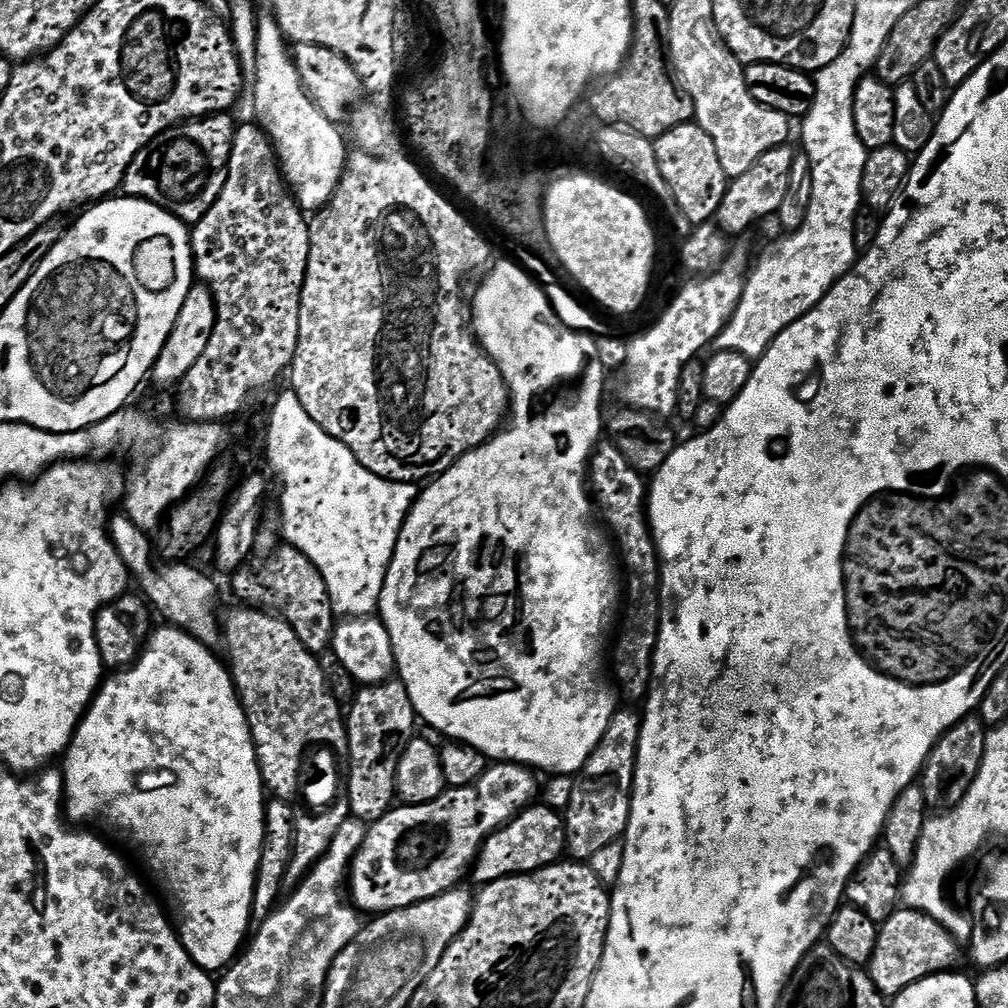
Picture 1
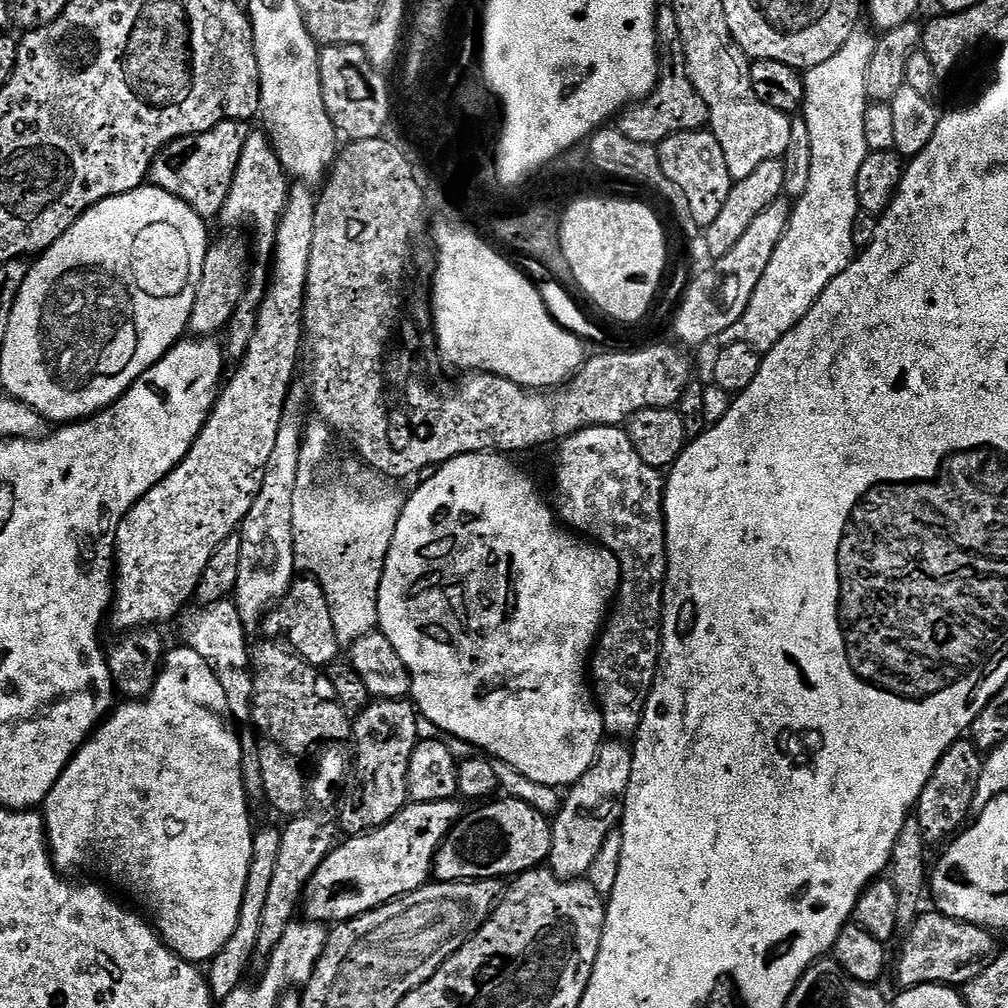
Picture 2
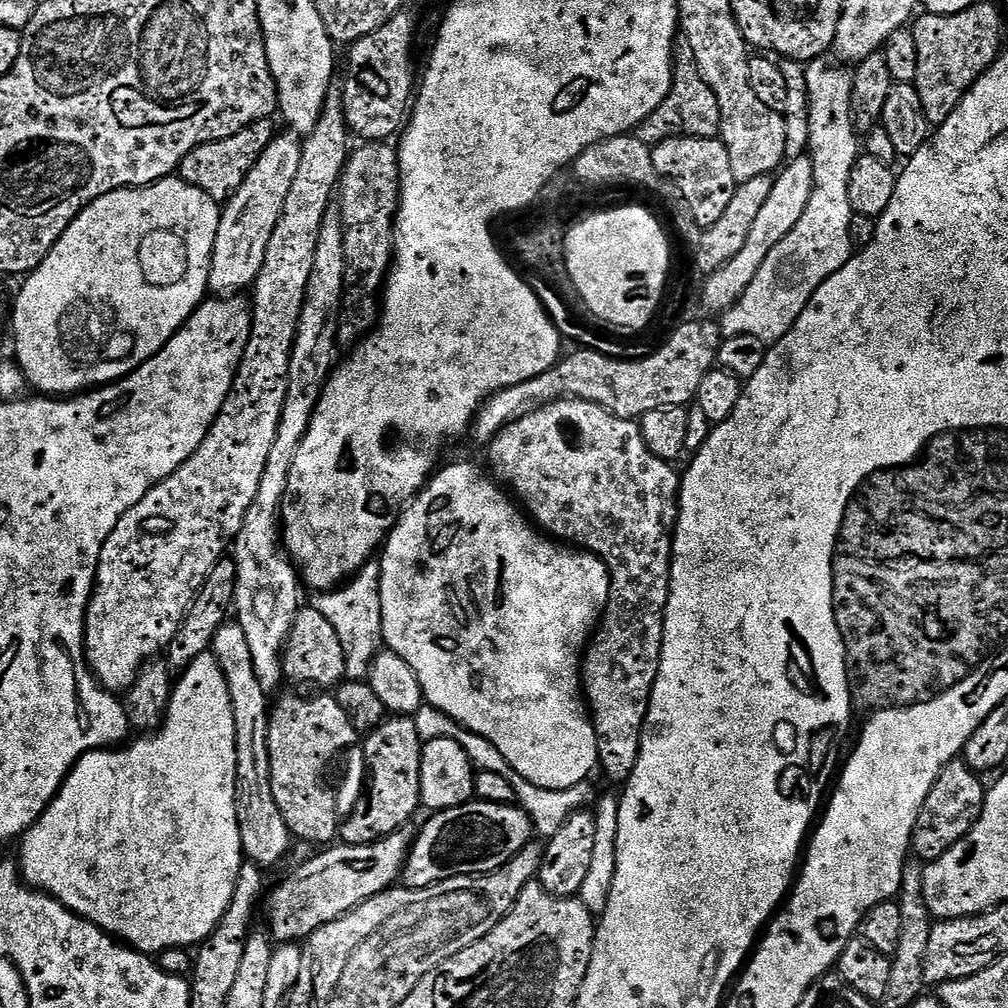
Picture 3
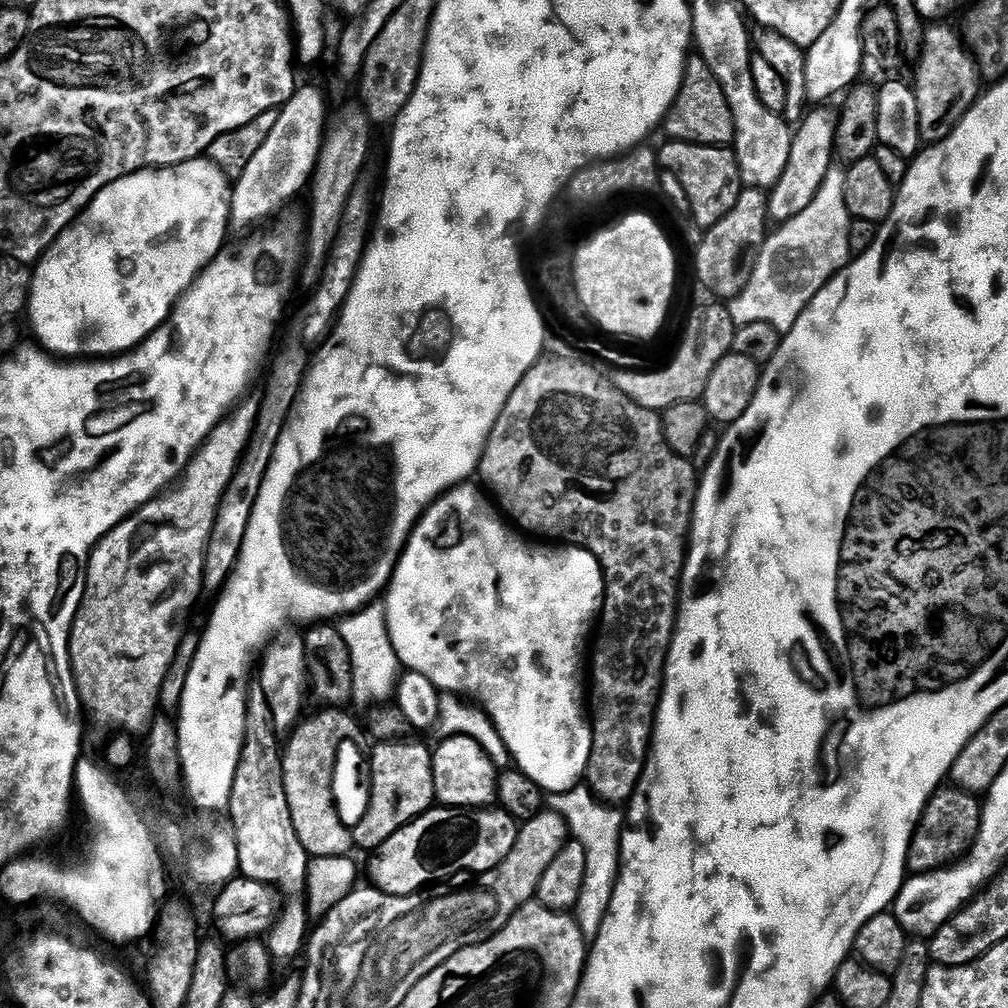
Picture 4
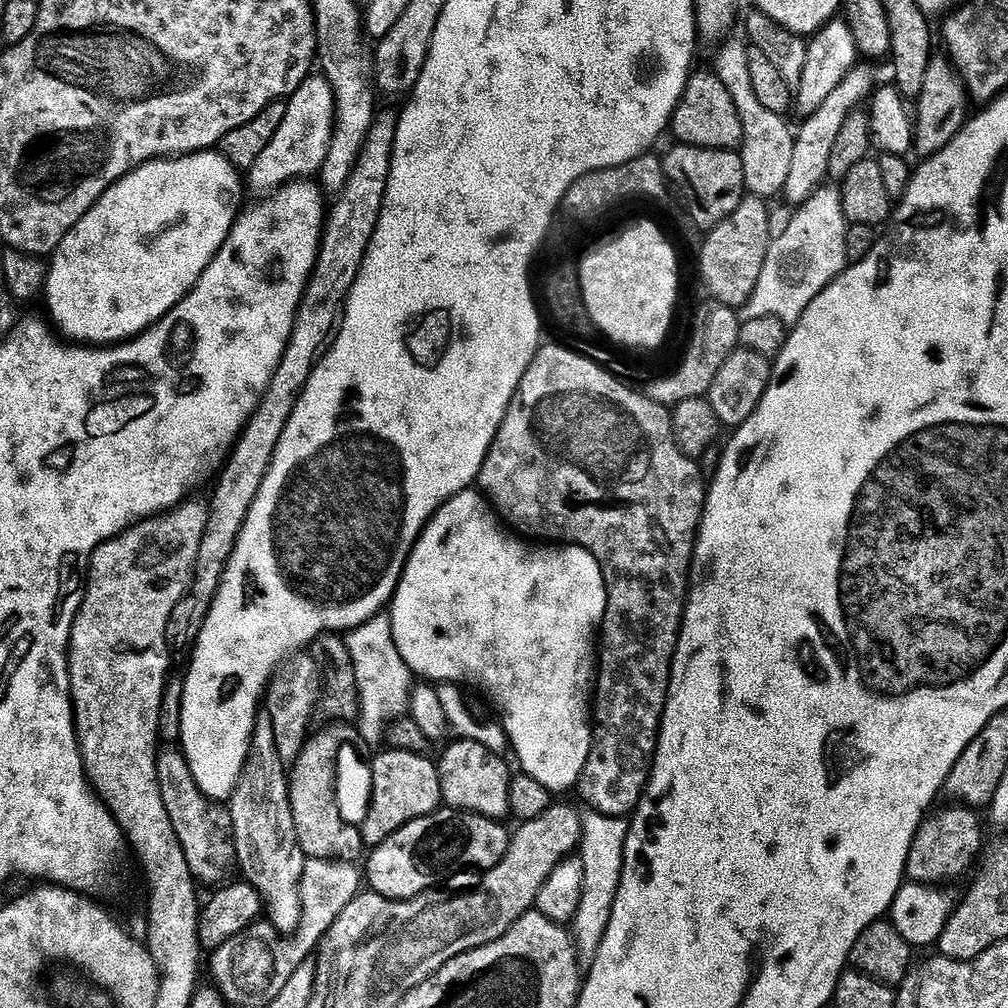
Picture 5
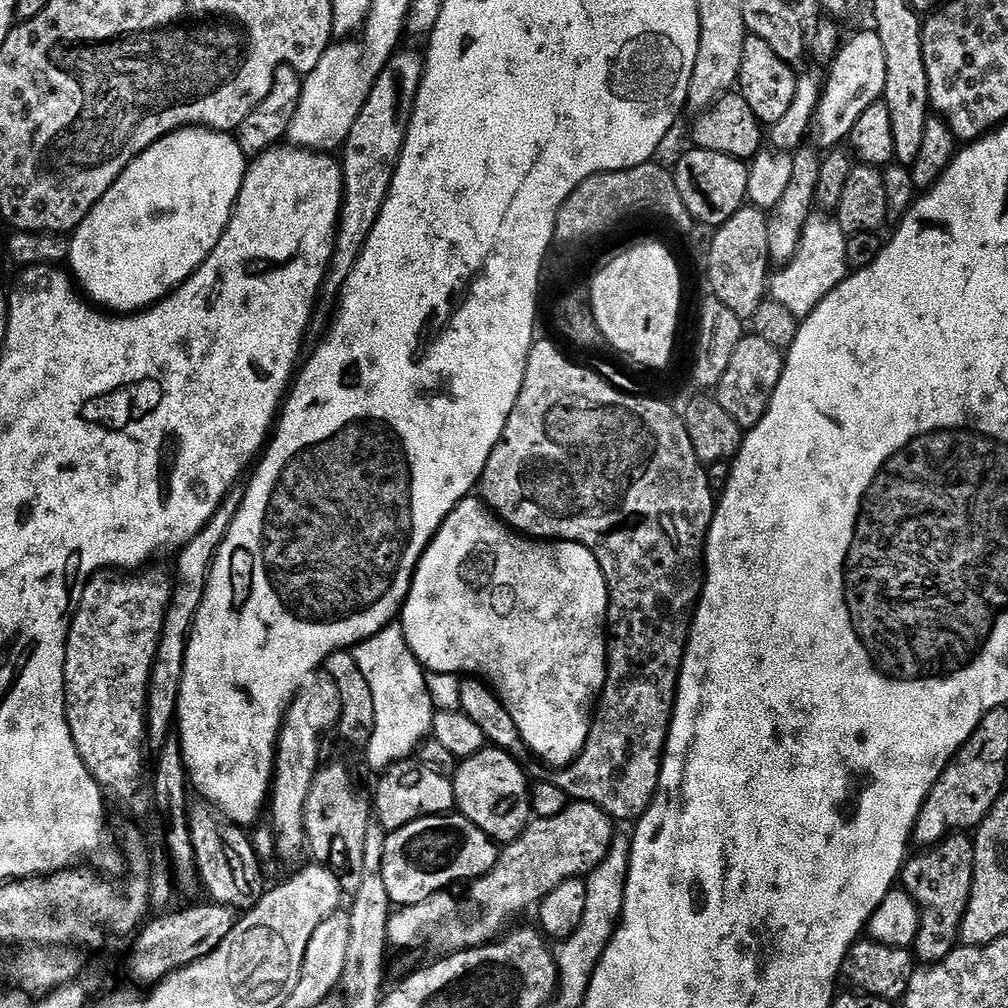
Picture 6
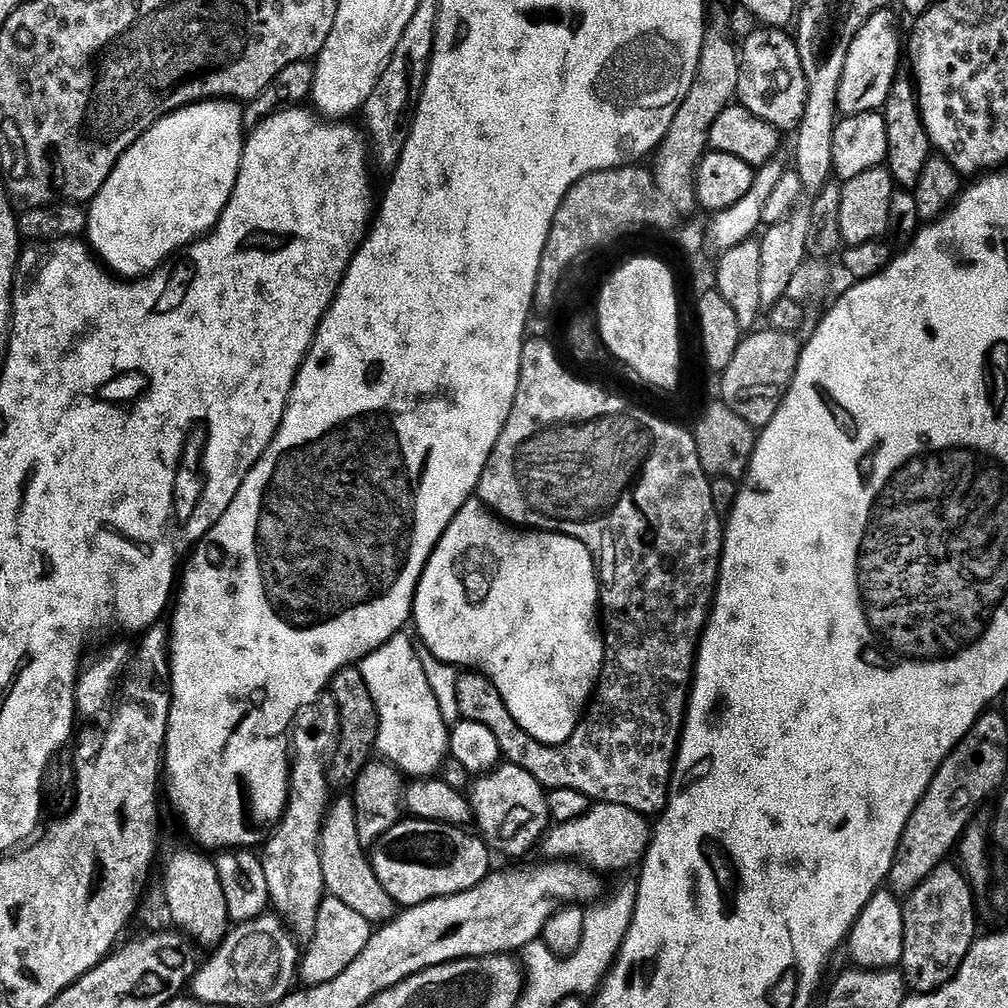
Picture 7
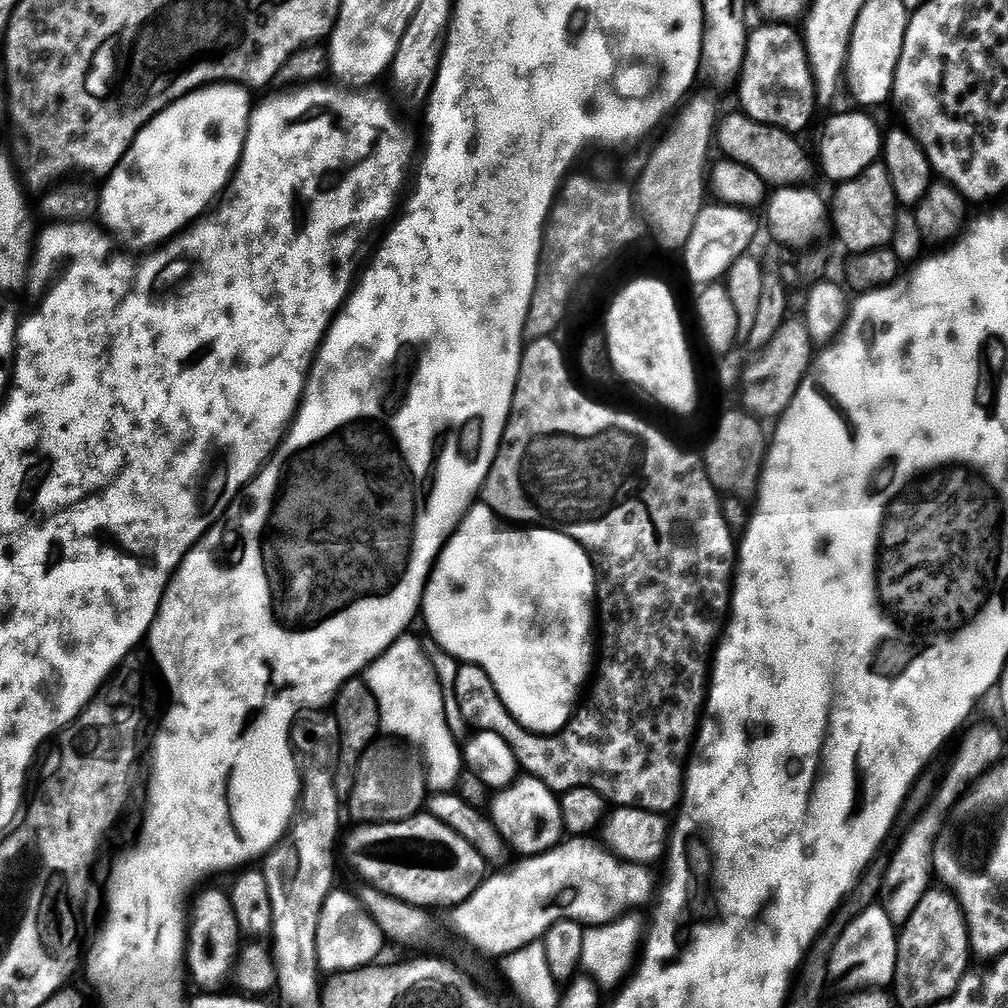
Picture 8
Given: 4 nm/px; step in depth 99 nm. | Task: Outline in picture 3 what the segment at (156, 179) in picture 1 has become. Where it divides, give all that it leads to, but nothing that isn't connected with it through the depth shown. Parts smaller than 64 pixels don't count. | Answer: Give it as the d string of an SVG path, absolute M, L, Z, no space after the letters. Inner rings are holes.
M271 119L259 120L234 134L230 138L215 140L209 144L198 146L180 164L179 179L185 180L190 186L202 190L214 201L226 202L246 182L246 174L258 162L258 158L270 146L272 137L277 135L278 128L272 125Z

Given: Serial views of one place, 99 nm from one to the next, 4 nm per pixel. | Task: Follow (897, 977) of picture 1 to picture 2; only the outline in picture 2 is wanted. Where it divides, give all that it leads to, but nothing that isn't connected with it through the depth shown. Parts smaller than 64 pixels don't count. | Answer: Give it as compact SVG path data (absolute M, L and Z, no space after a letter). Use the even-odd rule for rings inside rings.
M935 910L927 912L917 916L911 928L907 929L905 936L908 937L900 952L901 989L916 988L920 984L967 986L995 962L998 955L997 937L987 928L951 920Z

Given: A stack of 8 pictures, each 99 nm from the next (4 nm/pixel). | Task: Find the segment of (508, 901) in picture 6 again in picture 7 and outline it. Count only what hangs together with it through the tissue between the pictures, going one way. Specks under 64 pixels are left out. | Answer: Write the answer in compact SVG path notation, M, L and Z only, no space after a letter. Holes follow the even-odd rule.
M593 803L586 814L574 822L553 823L544 833L542 849L549 861L564 862L571 858L597 873L616 872L619 868L639 865L652 841L653 825L649 817L617 804Z

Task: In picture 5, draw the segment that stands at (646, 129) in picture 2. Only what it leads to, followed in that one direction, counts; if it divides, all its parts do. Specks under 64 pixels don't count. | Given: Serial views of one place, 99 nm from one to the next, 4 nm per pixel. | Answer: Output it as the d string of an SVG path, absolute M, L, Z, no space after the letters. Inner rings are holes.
M699 70L693 71L688 78L688 85L684 88L684 93L680 99L680 103L676 106L676 113L672 115L672 123L670 125L671 135L676 135L675 138L681 144L689 144L695 148L717 148L718 150L726 150L731 152L733 150L739 149L744 142L744 131L742 130L742 118L738 118L738 106L734 106L734 98L730 98L730 90L726 90L726 86L722 86L722 82L715 74L711 71L699 72Z

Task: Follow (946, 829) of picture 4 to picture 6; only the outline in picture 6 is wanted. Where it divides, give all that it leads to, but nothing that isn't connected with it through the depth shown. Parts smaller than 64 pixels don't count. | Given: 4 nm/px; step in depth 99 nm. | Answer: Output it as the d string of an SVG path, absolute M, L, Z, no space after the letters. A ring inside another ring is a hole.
M968 834L947 836L942 842L920 850L916 857L913 855L902 869L902 887L920 911L914 956L921 965L931 966L942 962L960 944L962 918L968 909L974 882L972 842L973 837Z

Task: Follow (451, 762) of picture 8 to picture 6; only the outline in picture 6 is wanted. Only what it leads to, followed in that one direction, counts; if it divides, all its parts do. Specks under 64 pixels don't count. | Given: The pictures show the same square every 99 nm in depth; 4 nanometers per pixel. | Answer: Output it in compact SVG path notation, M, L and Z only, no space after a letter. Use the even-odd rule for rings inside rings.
M399 623L387 624L381 632L356 645L354 655L358 670L362 670L370 694L374 696L374 730L362 755L368 759L373 773L379 774L391 764L409 759L429 739L434 707L427 689L426 669L416 661Z

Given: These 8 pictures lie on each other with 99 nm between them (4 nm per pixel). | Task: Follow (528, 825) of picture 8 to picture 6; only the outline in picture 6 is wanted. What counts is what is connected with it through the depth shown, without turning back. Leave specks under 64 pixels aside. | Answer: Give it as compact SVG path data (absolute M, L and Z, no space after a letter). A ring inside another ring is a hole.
M485 746L478 754L459 761L456 774L451 779L459 815L466 817L470 822L474 822L474 826L478 826L478 830L485 832L500 846L513 844L528 829L528 825L533 819L530 780L524 777L520 763L521 761L517 757L503 752L501 748Z

